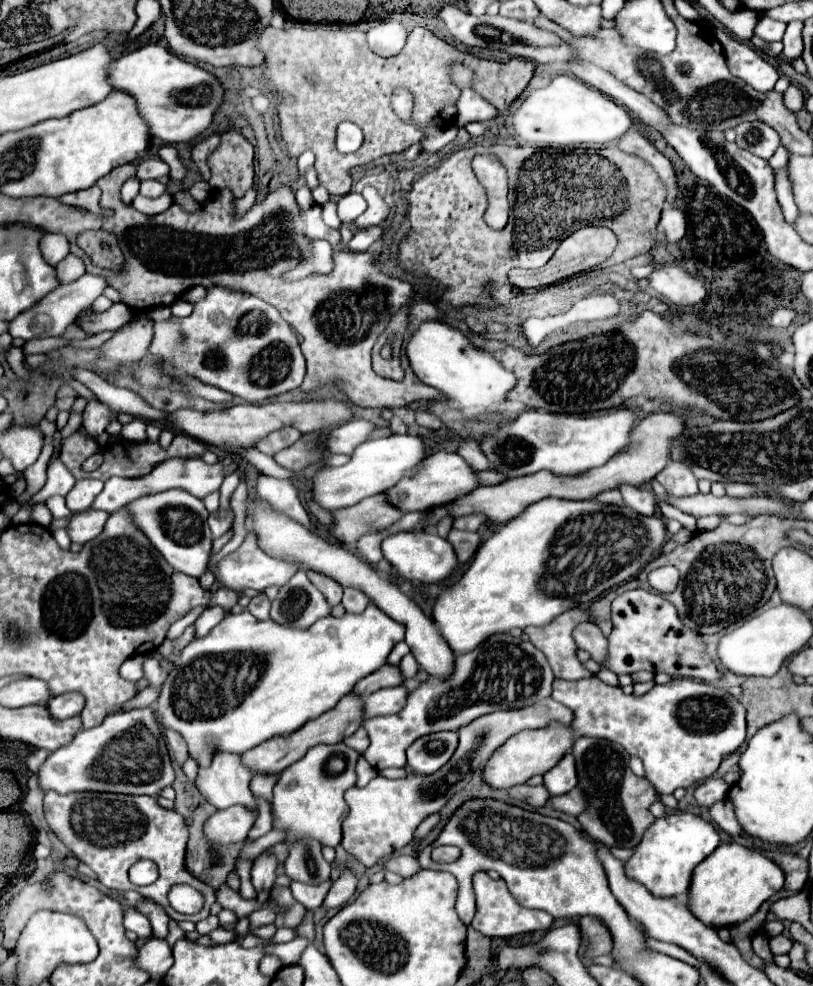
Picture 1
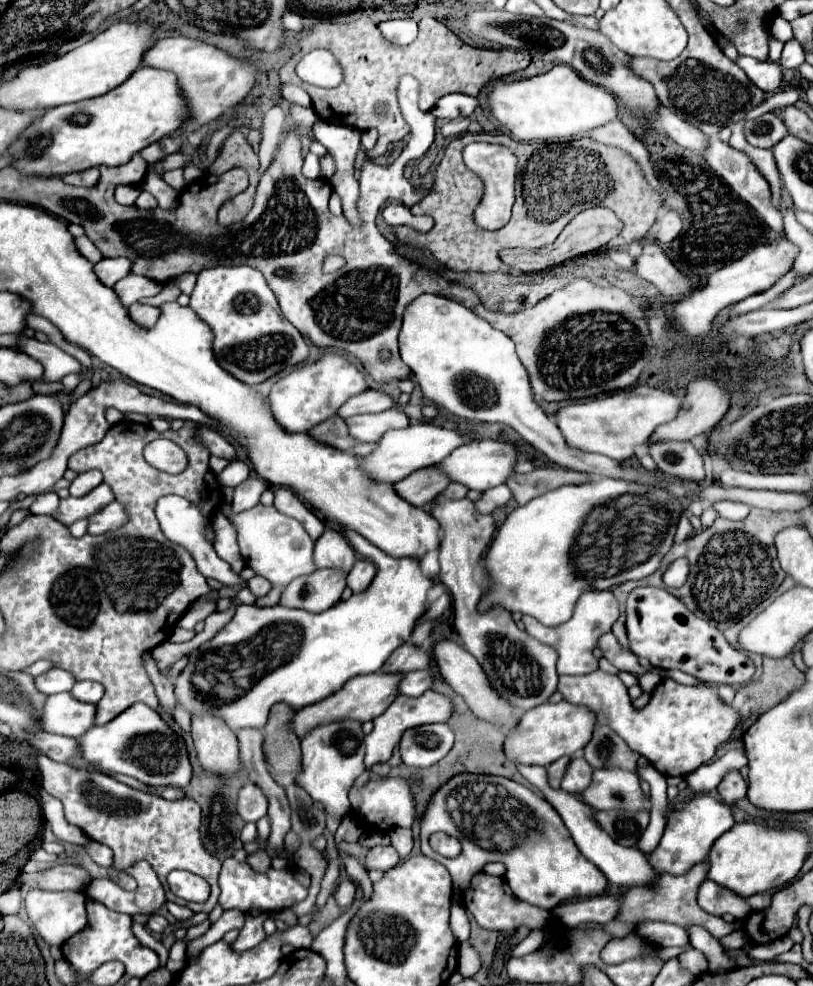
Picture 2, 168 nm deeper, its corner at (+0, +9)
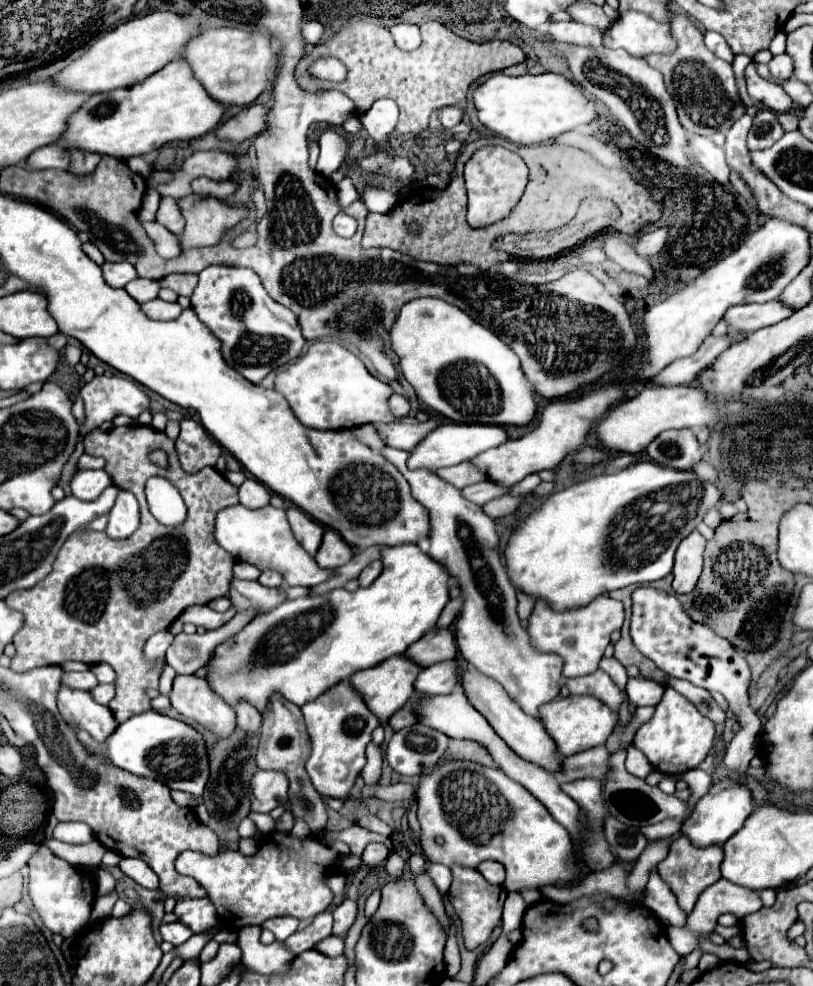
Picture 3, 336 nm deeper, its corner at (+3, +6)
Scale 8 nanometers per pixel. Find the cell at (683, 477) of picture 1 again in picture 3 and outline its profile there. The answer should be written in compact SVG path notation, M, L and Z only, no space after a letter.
M665 430L661 432L649 446L647 454L653 462L675 468L675 470L691 470L701 460L699 442L693 430Z

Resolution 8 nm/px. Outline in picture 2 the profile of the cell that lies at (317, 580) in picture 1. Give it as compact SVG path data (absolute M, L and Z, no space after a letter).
M334 529L324 531L324 535L316 541L314 547L314 563L316 567L332 567L350 571L356 561L356 551L346 541L346 537Z

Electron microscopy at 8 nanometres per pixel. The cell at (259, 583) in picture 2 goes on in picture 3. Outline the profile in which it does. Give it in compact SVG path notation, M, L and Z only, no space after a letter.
M265 570L265 572L259 576L259 582L261 582L263 586L267 586L267 588L275 588L275 586L281 586L281 584L283 584L283 578L281 578L277 572L273 572L273 570Z

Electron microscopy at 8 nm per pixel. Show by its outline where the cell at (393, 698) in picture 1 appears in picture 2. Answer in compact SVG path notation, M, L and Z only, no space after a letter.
M430 669L410 671L404 675L404 679L400 683L400 693L408 695L408 697L420 697L424 691L432 689L432 685L434 685L434 675Z

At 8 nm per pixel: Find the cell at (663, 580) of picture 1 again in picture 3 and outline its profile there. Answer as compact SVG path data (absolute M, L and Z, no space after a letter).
M693 530L687 538L681 540L673 566L673 576L675 576L673 590L677 594L687 594L689 590L695 588L703 566L705 542L707 540L697 530Z

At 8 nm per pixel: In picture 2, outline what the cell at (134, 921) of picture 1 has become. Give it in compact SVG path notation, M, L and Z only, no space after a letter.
M150 915L150 917L148 917L148 923L146 923L146 927L148 927L152 933L156 933L156 935L162 935L168 925L170 925L170 923L168 923L164 917L160 917L160 915Z

